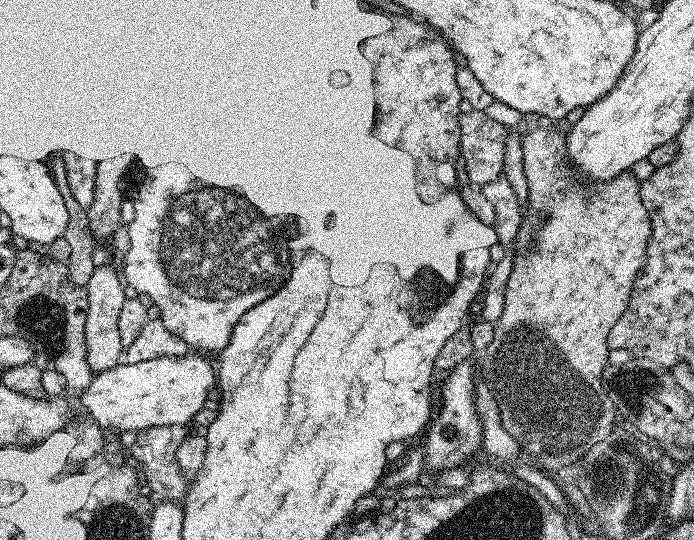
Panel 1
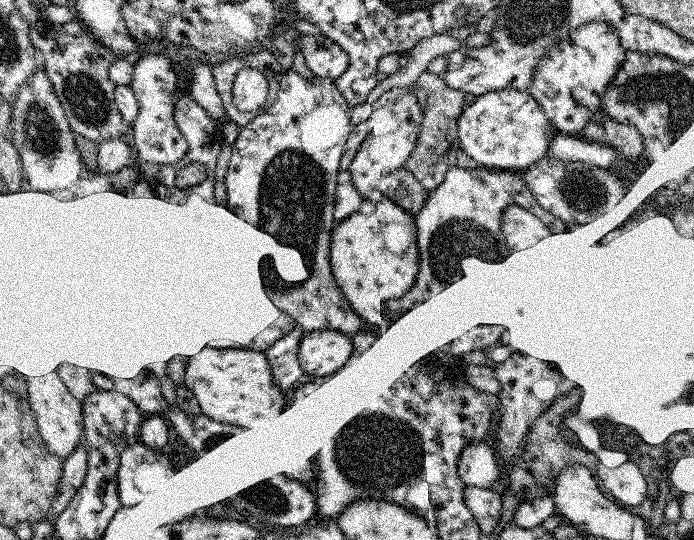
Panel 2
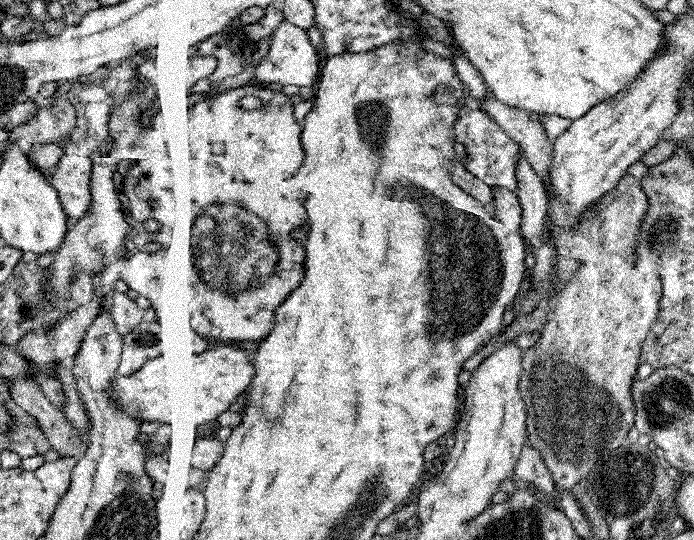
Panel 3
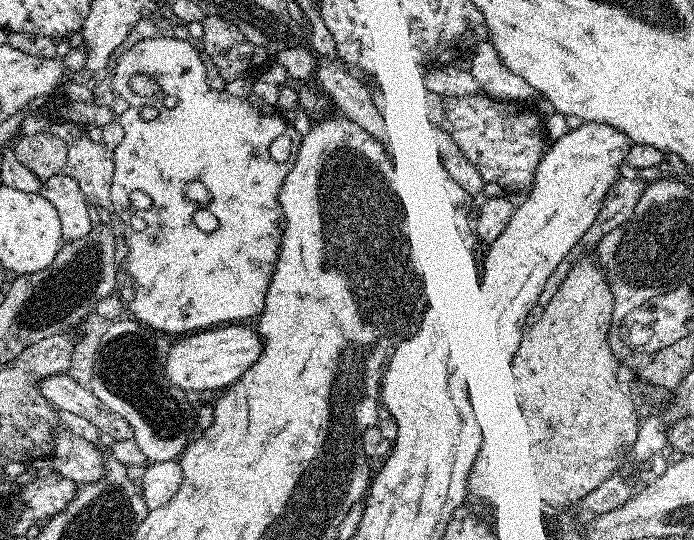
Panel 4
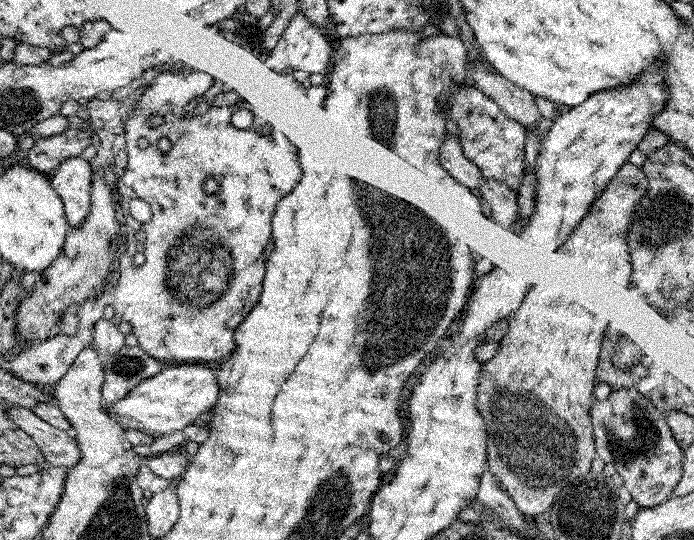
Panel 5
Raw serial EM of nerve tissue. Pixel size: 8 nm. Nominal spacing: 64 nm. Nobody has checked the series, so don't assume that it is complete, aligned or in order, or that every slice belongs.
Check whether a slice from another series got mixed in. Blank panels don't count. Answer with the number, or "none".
2

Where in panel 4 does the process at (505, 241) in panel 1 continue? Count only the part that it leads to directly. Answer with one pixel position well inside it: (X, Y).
(491, 219)

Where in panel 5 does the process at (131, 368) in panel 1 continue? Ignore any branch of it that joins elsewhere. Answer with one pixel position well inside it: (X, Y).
(163, 405)

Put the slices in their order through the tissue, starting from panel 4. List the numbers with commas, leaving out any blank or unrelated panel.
4, 5, 3, 1

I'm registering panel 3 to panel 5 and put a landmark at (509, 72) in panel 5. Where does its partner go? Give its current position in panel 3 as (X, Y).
(504, 91)

